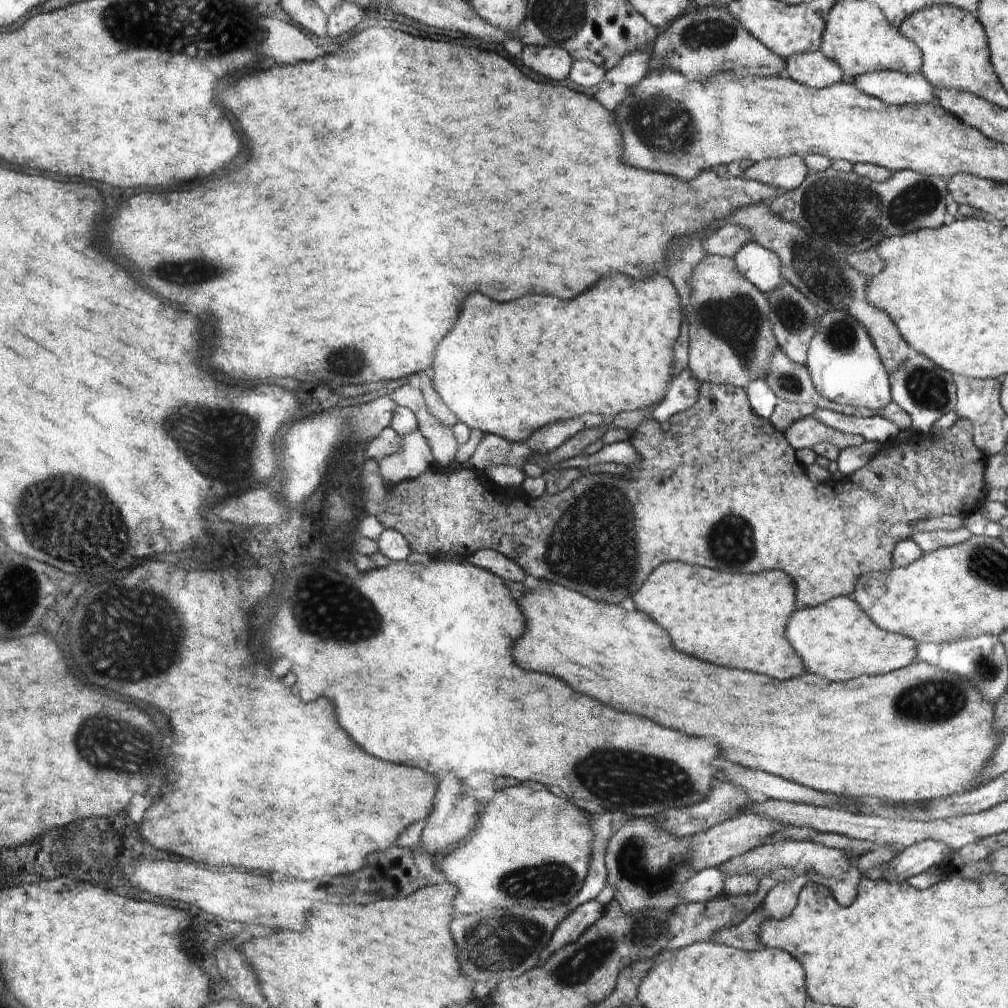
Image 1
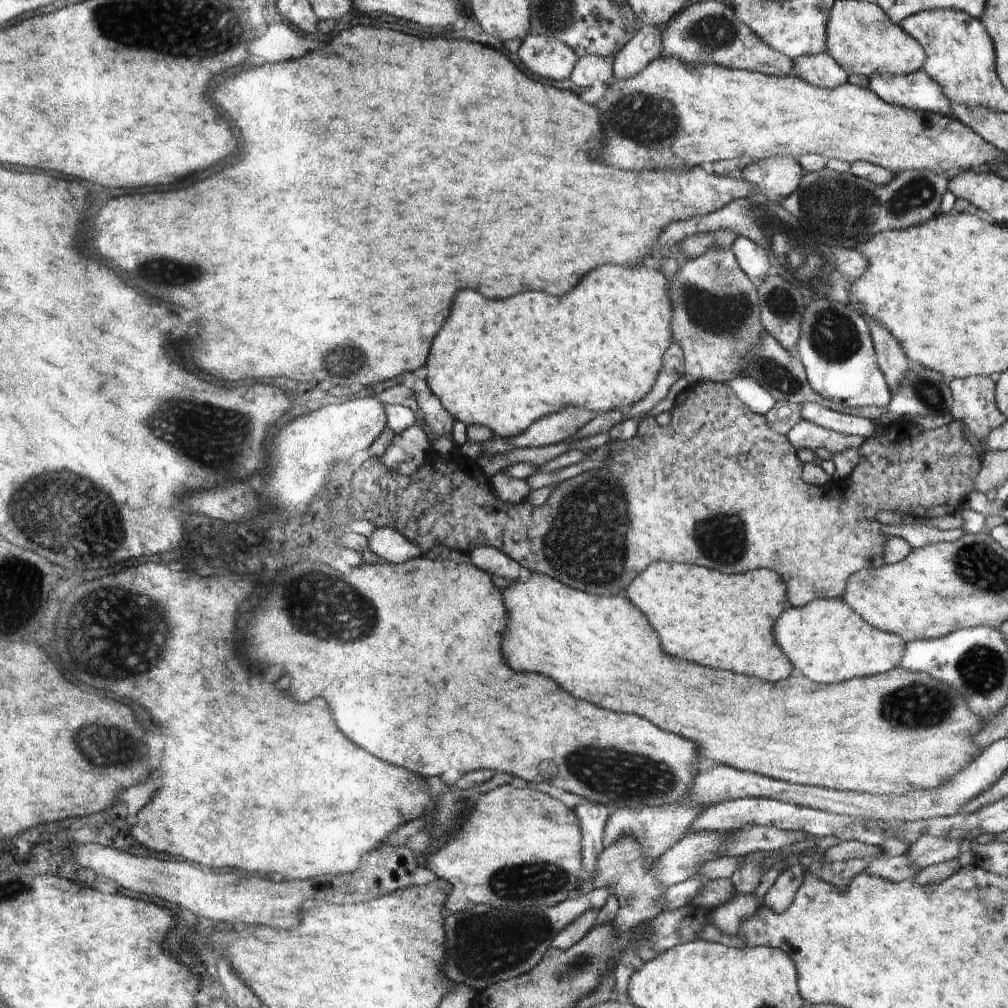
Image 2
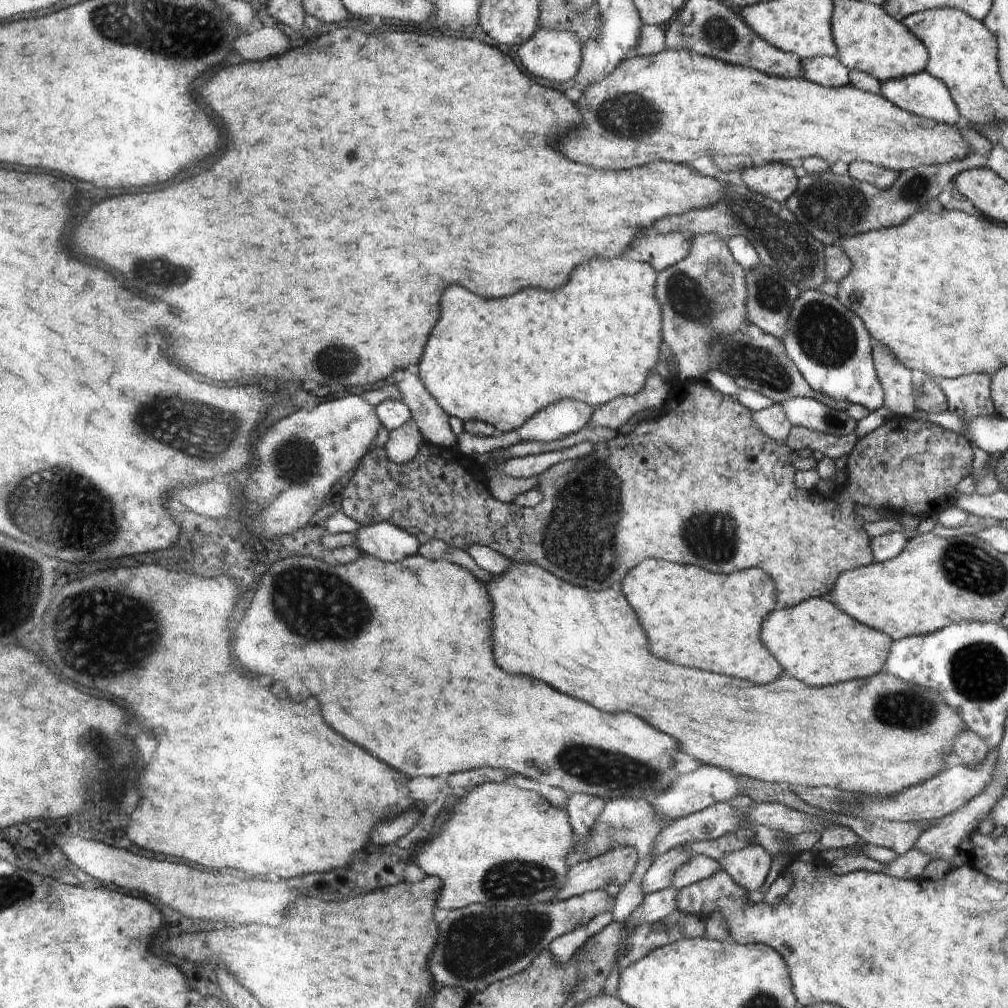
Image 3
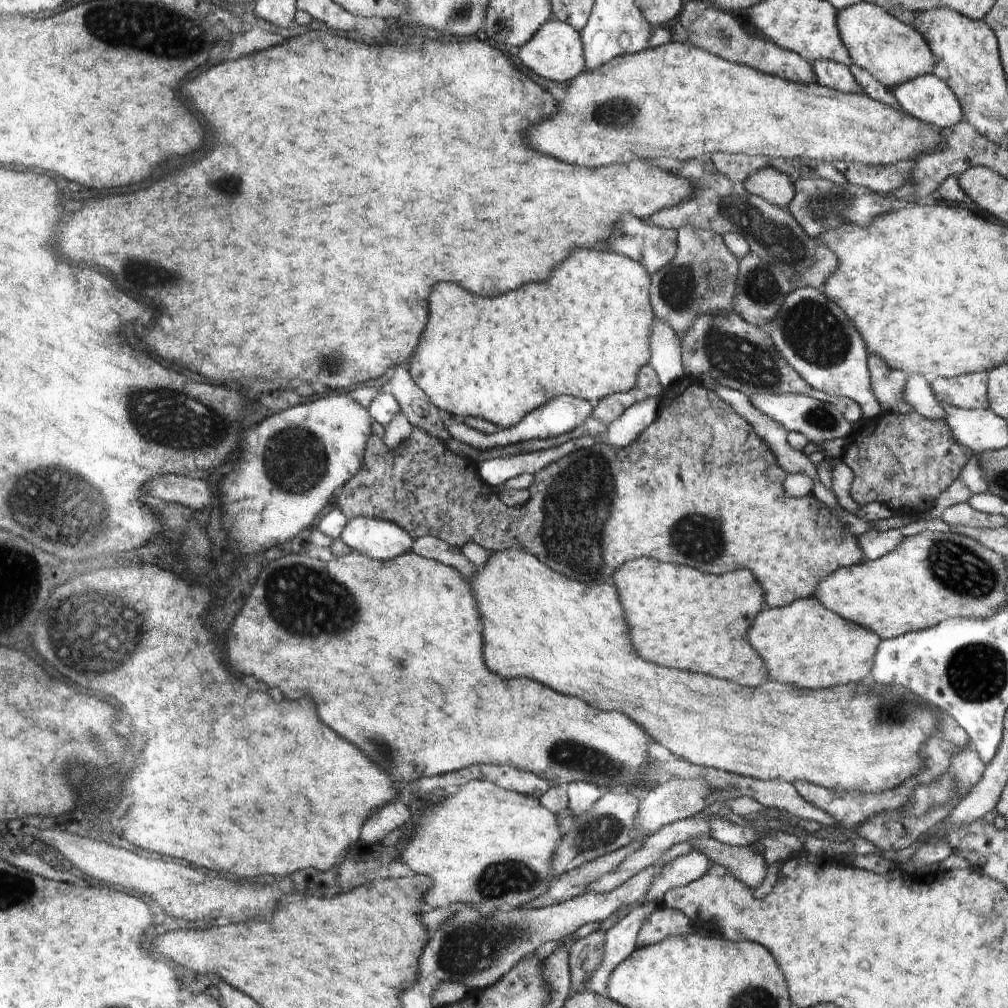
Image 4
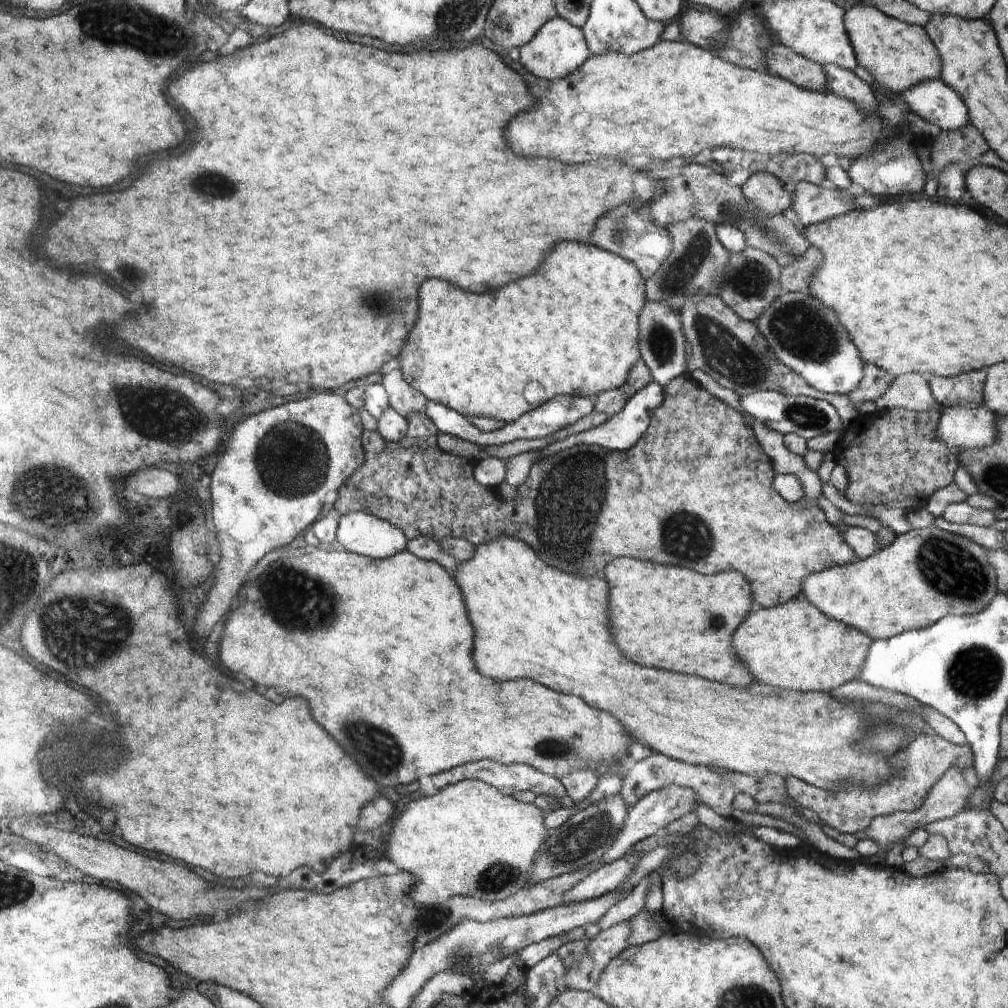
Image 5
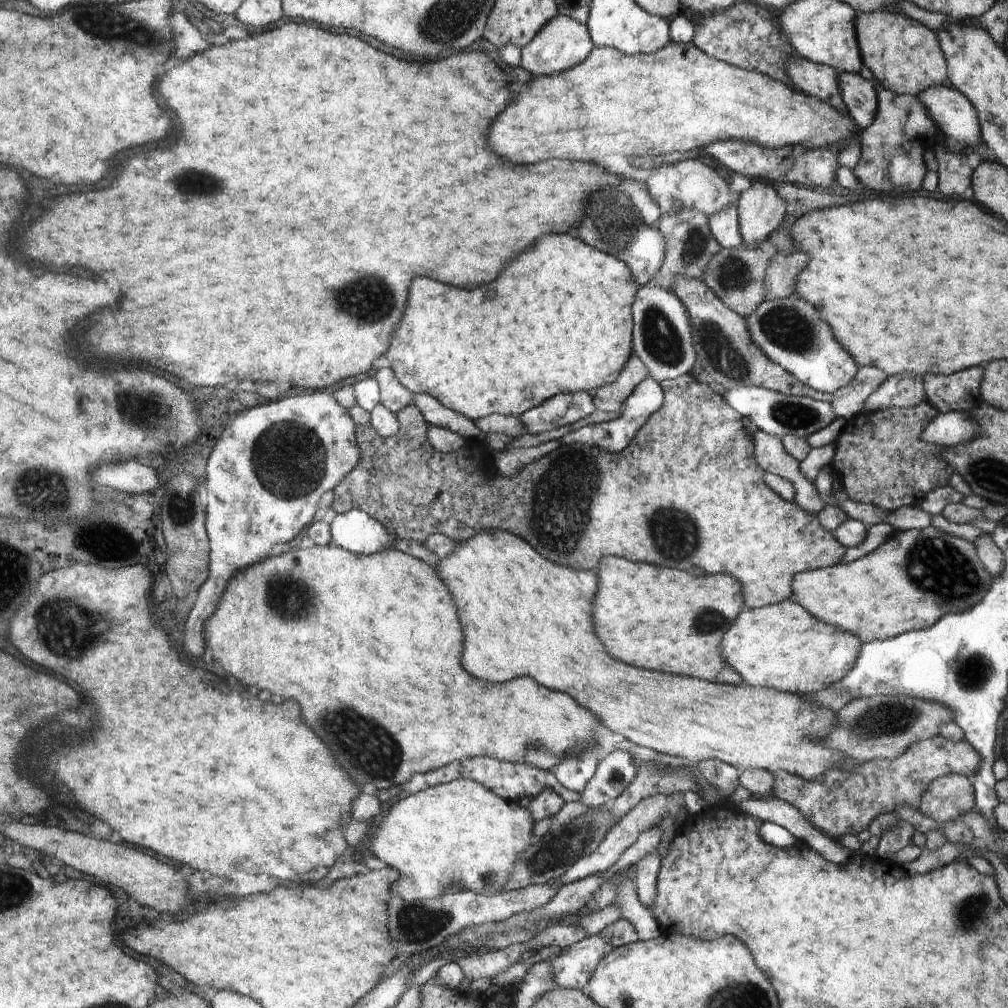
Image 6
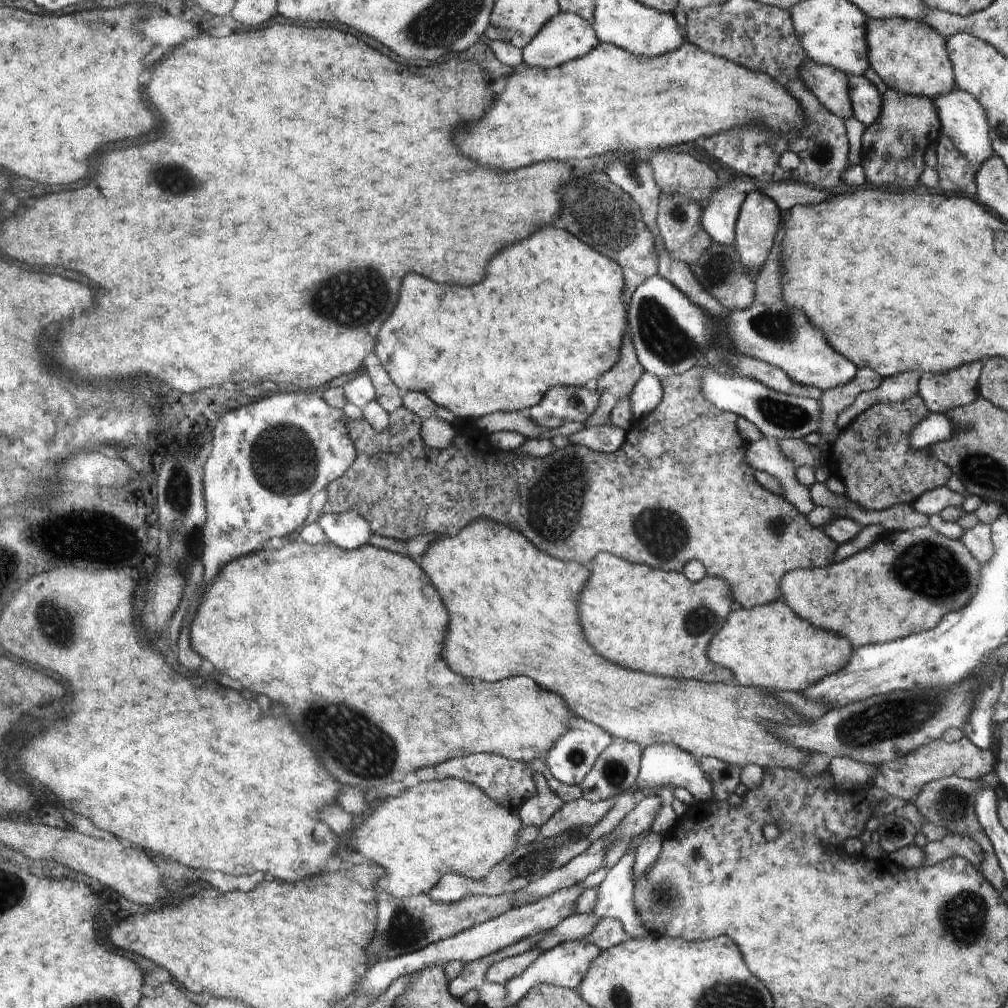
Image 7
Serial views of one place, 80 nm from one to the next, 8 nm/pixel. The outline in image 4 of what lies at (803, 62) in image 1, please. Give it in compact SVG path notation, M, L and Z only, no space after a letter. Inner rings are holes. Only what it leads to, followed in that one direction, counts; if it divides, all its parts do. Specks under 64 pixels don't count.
M820 59L812 62L812 66L814 66L814 72L816 72L818 84L846 93L863 92L862 87L858 85L845 64Z

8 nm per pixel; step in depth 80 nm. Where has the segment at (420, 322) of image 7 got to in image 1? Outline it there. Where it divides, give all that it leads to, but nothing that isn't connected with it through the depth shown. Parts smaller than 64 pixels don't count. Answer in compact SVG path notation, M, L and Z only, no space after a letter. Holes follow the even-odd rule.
M658 274L647 281L637 281L629 276L606 276L598 288L590 288L586 296L578 296L570 302L562 302L560 298L552 296L522 296L522 300L514 302L494 302L492 310L492 300L478 294L474 300L470 300L470 308L466 308L466 320L442 340L442 348L438 348L438 360L434 360L434 378L432 379L435 391L440 395L444 404L450 412L464 422L471 430L483 433L492 433L501 436L510 442L526 442L542 427L552 423L565 423L578 419L582 414L602 415L611 419L626 412L626 410L652 410L665 398L668 384L672 380L672 367L675 364L675 345L681 336L681 331L685 330L684 316L680 294L674 286L673 281L665 274Z

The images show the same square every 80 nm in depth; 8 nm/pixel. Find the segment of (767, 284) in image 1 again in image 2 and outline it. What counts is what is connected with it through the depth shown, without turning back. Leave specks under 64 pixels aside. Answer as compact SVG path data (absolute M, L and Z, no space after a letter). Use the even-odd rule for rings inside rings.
M740 235L731 248L737 257L738 264L751 281L763 281L769 275L771 270L769 253L761 245L754 244L753 240Z

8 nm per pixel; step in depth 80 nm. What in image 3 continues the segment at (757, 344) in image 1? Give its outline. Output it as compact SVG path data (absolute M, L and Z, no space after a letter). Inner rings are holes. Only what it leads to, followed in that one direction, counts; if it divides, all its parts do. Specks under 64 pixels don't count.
M716 233L693 236L691 254L658 273L657 296L663 310L664 345L677 356L678 378L703 380L709 367L709 345L750 325L746 272L733 256L728 241Z

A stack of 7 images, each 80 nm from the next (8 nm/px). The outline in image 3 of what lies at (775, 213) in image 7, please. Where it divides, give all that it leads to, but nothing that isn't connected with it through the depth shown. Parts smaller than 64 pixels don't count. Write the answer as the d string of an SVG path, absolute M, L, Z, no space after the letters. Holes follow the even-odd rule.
M780 161L752 166L742 172L741 178L749 189L779 203L784 203L798 188L794 169Z

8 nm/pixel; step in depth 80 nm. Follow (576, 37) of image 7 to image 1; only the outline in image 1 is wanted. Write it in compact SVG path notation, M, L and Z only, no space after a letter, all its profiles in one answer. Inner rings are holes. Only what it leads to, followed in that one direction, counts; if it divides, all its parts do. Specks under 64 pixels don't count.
M524 45L522 62L550 80L564 80L572 70L573 59L570 53L562 47L535 47Z

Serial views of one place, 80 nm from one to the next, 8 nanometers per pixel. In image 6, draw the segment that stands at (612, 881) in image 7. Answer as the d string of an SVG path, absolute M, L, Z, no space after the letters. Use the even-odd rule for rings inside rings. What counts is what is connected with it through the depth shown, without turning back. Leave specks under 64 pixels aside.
M624 880L618 891L617 897L610 904L616 903L621 908L622 919L634 925L640 941L656 938L662 930L652 910L639 901L634 880Z

